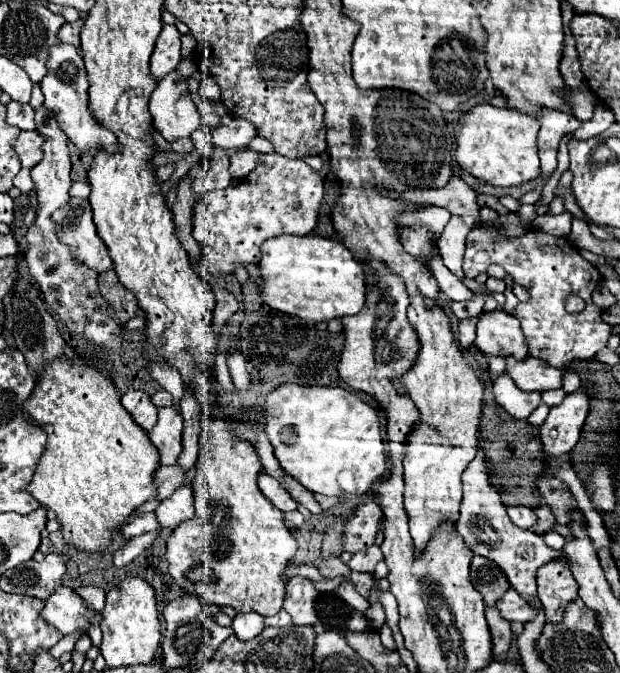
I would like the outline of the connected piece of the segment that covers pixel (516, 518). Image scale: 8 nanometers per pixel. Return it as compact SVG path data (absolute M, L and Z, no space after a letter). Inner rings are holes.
M510 506L510 520L520 526L520 528L532 528L532 524L536 522L536 514L532 508L526 506Z

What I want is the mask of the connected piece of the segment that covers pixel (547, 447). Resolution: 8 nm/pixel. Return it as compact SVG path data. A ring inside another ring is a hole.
M580 388L578 392L568 394L560 406L550 410L546 422L540 426L540 440L548 458L568 454L576 446L588 414L588 406L590 396L584 388Z

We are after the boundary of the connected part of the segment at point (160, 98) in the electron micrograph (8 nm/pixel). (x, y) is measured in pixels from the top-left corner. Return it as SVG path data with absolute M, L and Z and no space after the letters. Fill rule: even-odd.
M176 70L158 82L158 88L150 96L148 110L154 128L168 142L188 138L202 126L202 116L190 98L186 78Z

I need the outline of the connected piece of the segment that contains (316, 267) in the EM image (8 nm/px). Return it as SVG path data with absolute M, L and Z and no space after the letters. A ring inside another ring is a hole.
M306 234L306 236L278 236L270 238L260 246L260 278L262 284L258 286L264 304L270 308L298 316L308 322L324 322L332 318L342 318L348 314L356 314L364 306L364 294L366 294L366 282L364 282L364 272L362 266L354 260L352 252L336 240L328 240L316 234Z

